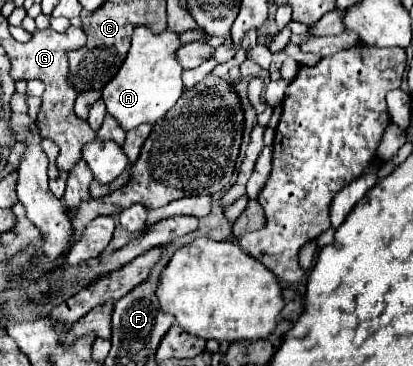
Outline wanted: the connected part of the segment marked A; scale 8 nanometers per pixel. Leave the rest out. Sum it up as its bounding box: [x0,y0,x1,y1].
[103,27,183,131]

